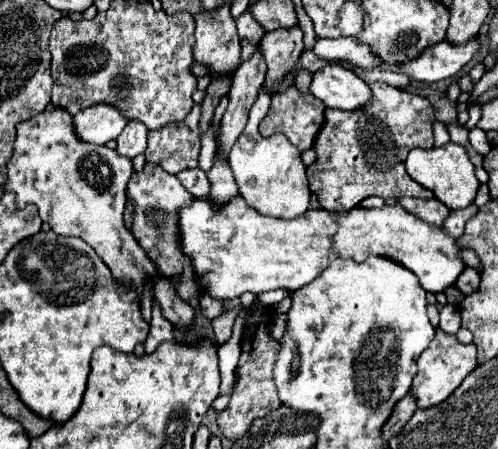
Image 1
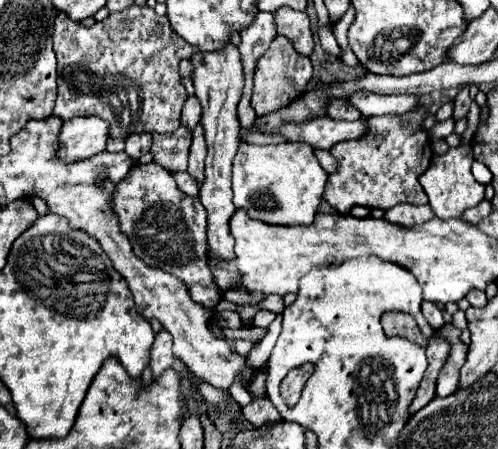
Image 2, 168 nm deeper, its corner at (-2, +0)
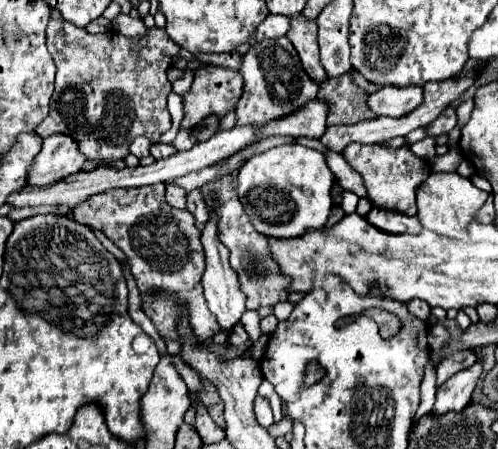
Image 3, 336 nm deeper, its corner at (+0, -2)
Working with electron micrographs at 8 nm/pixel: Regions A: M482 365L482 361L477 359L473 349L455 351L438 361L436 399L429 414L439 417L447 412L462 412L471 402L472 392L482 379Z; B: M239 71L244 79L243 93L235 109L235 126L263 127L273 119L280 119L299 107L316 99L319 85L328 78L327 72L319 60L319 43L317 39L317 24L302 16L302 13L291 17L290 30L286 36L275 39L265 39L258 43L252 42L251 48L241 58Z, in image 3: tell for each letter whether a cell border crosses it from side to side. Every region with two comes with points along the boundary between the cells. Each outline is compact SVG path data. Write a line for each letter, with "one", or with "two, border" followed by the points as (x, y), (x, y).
A: two, border (478, 360), (472, 365), (457, 371), (437, 387)
B: two, border (287, 36), (287, 39), (298, 54), (305, 73), (318, 85)

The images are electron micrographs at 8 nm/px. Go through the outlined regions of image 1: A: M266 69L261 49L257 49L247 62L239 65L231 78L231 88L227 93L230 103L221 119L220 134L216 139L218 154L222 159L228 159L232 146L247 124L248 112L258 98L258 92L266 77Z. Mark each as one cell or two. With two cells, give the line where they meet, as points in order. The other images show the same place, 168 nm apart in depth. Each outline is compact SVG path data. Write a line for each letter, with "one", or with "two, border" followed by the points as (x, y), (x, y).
A: one

